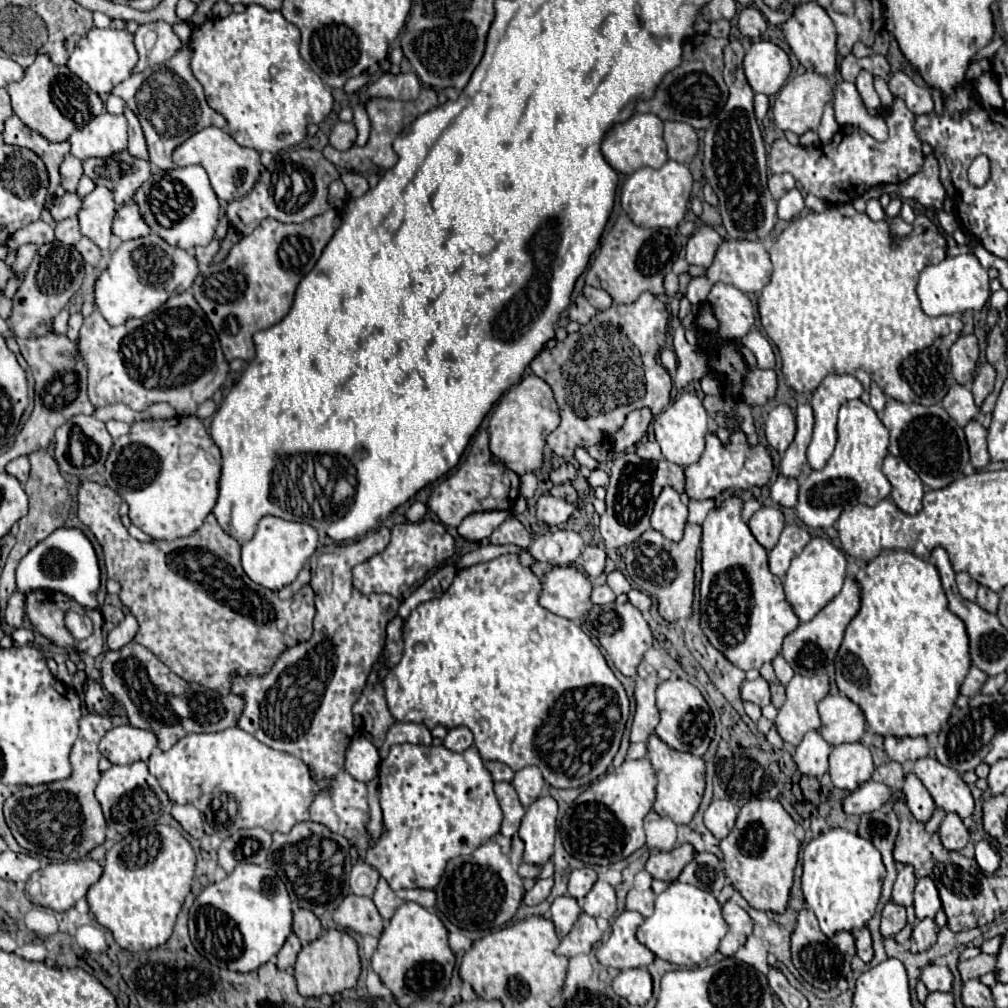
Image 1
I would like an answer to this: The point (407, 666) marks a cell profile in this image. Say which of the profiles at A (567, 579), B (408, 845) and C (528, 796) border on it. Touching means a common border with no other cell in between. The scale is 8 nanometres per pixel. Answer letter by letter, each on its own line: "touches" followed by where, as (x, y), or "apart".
A: touches (548, 609)
B: touches (478, 752)
C: touches (535, 767)

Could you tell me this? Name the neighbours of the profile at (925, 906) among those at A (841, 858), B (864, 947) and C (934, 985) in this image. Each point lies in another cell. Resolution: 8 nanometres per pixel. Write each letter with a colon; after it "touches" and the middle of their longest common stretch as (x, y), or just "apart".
A: apart
B: apart
C: apart

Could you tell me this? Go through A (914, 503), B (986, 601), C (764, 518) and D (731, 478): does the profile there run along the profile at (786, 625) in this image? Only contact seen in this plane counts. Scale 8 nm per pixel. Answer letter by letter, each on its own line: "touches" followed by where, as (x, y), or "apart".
A: apart
B: apart
C: touches (755, 538)
D: touches (728, 495)

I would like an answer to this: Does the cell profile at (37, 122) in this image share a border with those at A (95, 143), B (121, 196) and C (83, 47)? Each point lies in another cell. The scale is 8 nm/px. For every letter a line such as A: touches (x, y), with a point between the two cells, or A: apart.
A: touches (85, 123)
B: apart
C: touches (85, 83)

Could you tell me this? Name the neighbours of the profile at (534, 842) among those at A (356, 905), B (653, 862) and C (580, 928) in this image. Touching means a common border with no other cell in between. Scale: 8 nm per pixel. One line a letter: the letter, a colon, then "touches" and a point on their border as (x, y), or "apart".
A: apart
B: apart
C: apart

